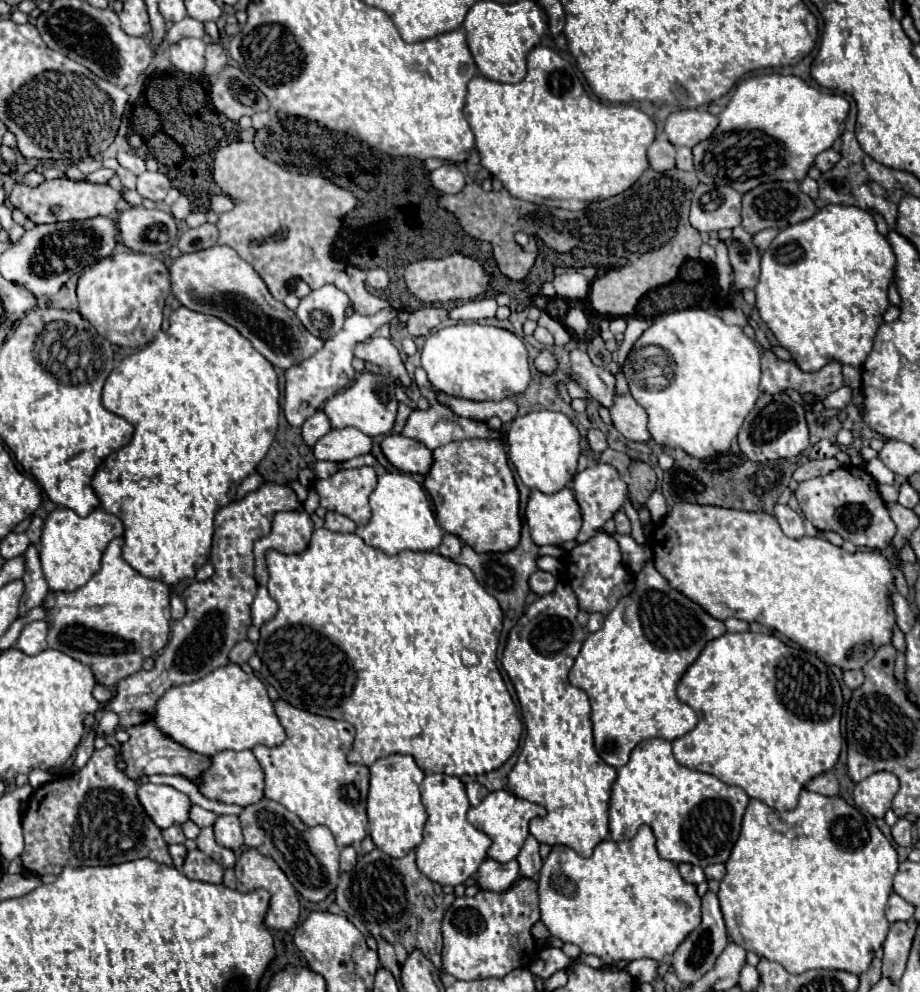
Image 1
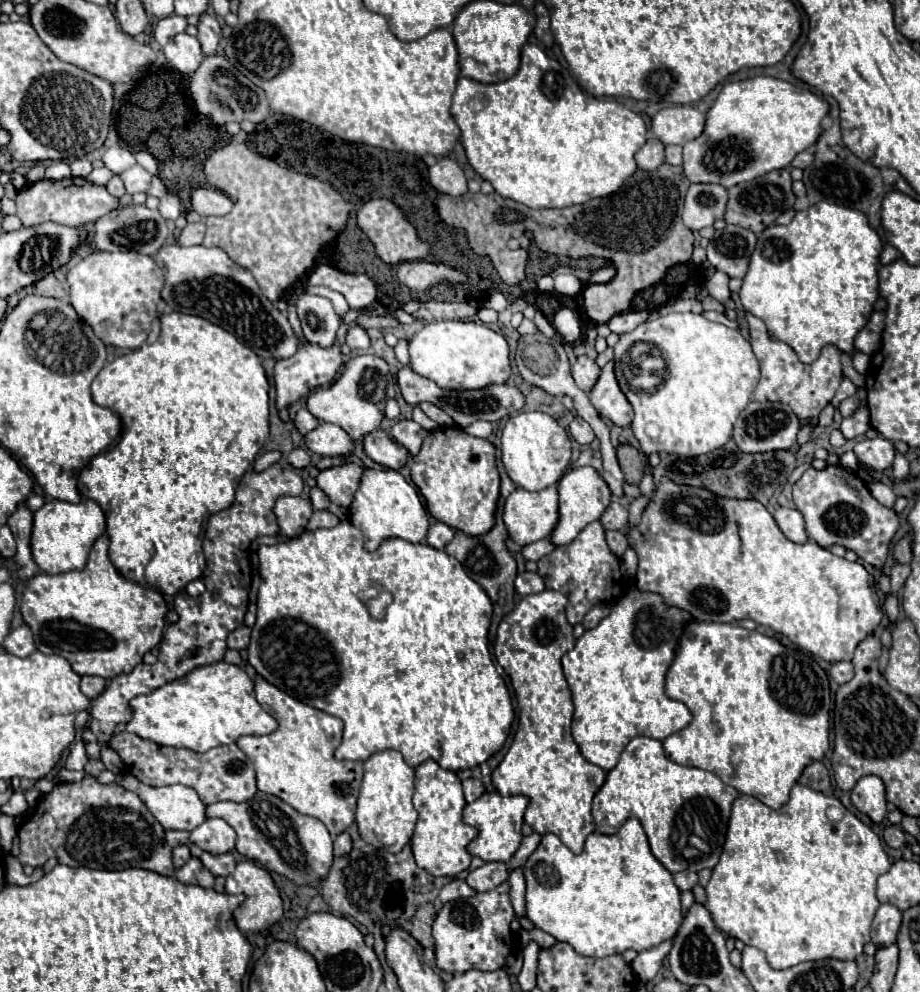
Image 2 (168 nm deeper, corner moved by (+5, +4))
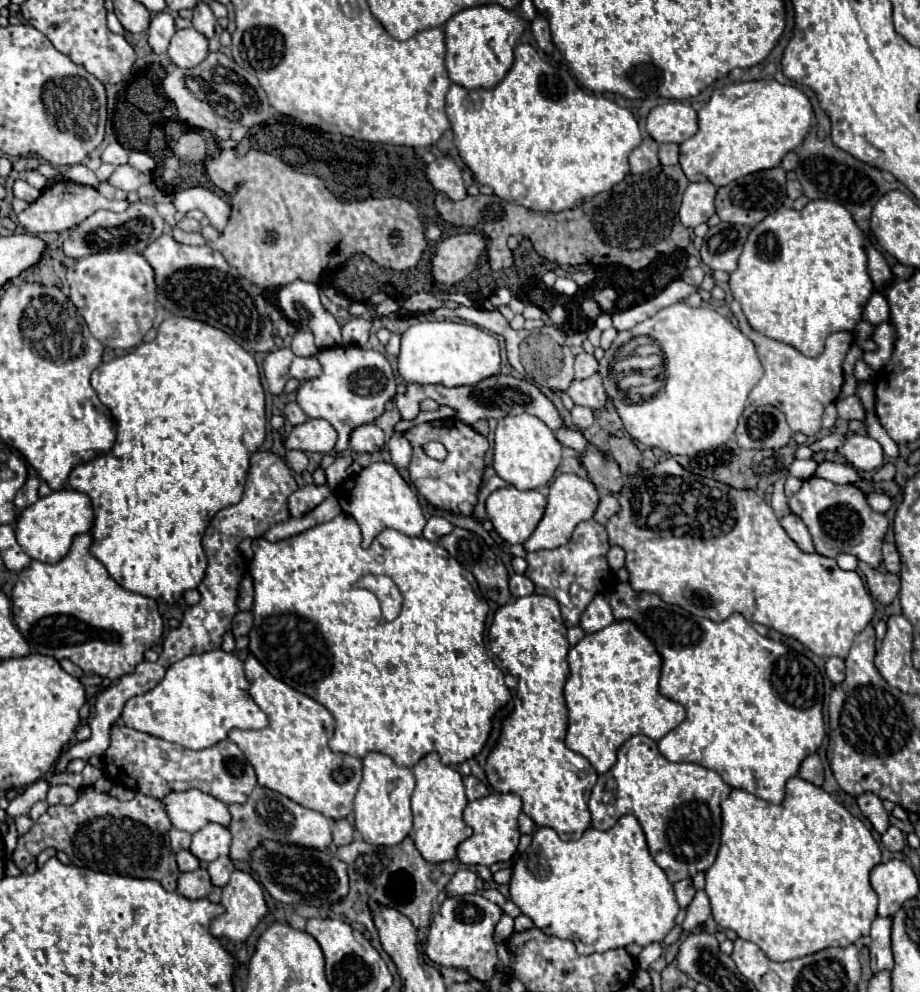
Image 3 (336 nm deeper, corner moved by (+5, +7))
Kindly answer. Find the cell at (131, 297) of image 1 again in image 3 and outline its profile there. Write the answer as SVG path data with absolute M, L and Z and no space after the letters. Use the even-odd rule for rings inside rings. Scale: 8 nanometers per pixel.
M103 251L89 257L75 261L73 267L67 269L67 283L71 287L71 301L83 315L91 335L105 347L111 349L133 349L137 347L145 333L153 327L155 319L155 303L157 303L157 289L153 279L153 269L139 253L125 253L125 251Z

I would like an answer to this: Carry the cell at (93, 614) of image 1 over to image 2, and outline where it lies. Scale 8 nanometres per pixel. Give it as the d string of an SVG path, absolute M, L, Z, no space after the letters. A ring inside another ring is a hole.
M99 536L89 554L87 566L83 570L73 570L67 574L37 574L31 578L23 590L21 614L35 636L37 650L43 654L59 654L69 660L71 668L79 676L101 676L113 680L119 674L129 674L143 654L159 646L165 626L167 604L163 594L155 588L143 588L133 580L127 580L109 560L109 536Z

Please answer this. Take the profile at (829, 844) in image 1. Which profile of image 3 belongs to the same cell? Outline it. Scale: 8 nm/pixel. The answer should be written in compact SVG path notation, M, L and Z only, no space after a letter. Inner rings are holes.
M791 777L785 787L785 799L779 805L767 803L743 789L731 789L729 797L721 801L721 811L723 811L721 847L719 847L715 863L705 873L705 881L707 881L705 893L709 895L709 901L711 901L713 919L721 929L733 929L741 939L759 945L763 949L763 953L773 961L799 959L799 957L817 953L827 947L847 947L847 945L855 943L859 937L869 935L869 927L871 927L873 919L877 917L877 893L873 891L873 887L869 883L869 873L875 865L881 863L881 851L879 851L871 831L857 817L853 817L843 805L839 805L829 793L825 793L821 787L811 785L809 781L803 781L799 777Z

